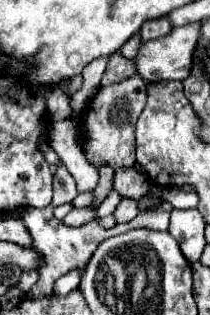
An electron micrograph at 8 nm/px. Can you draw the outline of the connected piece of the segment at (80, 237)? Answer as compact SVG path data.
M33 208L31 212L25 214L25 228L27 232L31 234L31 240L33 240L33 246L37 250L41 250L41 254L45 254L45 258L49 258L49 266L45 274L39 274L39 282L35 284L27 292L27 296L31 298L45 298L51 294L53 290L53 282L63 276L65 272L69 270L83 270L85 268L85 262L89 262L89 258L93 256L93 250L97 250L97 246L101 244L101 240L105 240L107 236L117 236L135 228L149 228L151 230L167 230L169 226L169 214L165 211L147 211L139 213L132 221L128 223L119 223L116 227L109 228L109 230L103 230L99 224L97 224L97 218L91 220L89 224L81 226L81 228L71 228L71 226L65 226L61 220L57 220L53 216L53 208Z

